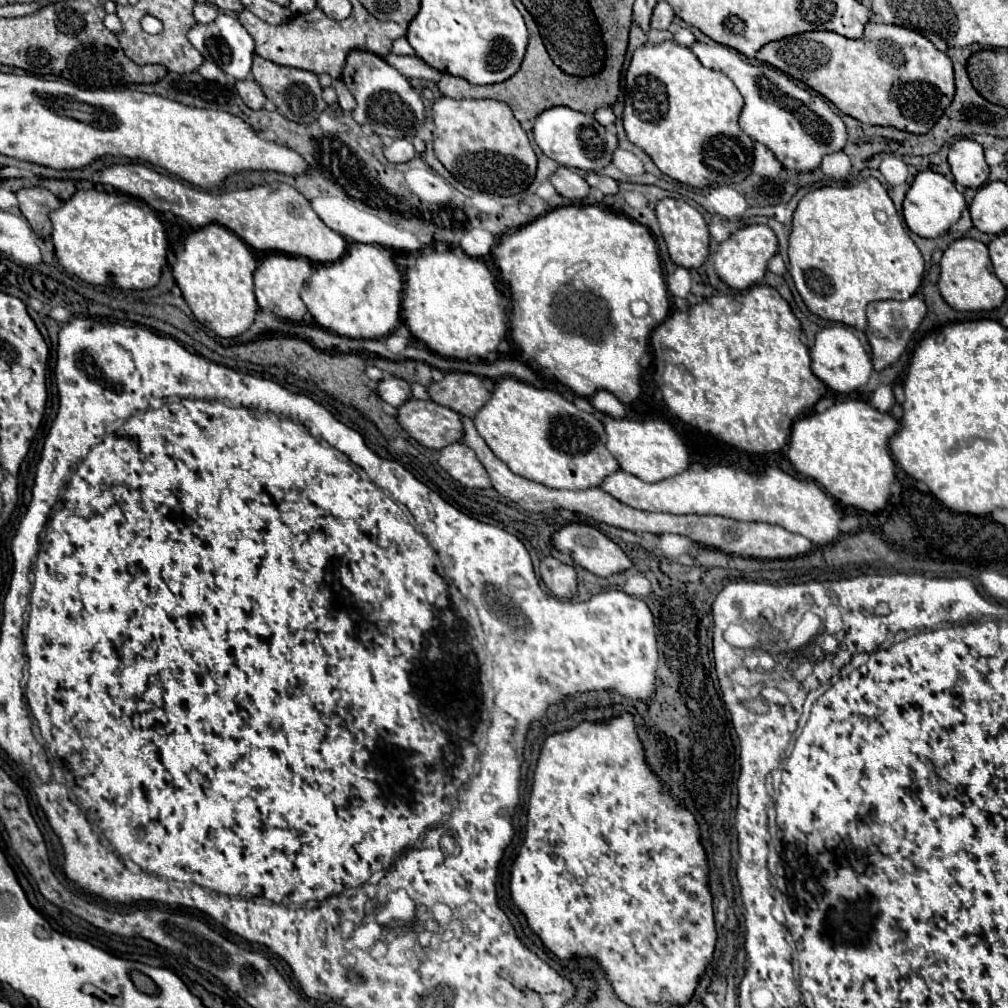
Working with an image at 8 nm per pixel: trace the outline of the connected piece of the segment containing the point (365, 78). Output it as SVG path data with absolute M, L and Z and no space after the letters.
M362 49L350 51L346 57L342 81L358 103L352 111L352 119L358 125L370 123L376 135L408 139L414 137L418 129L424 125L426 109L422 103L422 95L410 85L410 81L402 73L388 65L380 55Z

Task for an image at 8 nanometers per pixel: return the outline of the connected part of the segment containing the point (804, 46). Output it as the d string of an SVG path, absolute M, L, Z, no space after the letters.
M868 23L862 39L846 39L832 31L806 31L766 43L758 51L756 59L780 69L792 79L802 81L830 103L834 103L842 113L866 125L888 125L908 133L926 133L934 127L954 97L954 73L950 57L938 51L924 35L896 25Z

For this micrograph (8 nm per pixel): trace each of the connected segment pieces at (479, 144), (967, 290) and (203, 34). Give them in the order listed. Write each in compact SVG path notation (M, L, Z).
M440 97L434 107L434 151L438 161L464 187L494 195L520 195L536 177L538 159L512 109L494 99Z
M956 239L942 255L938 289L944 301L956 311L990 311L1004 303L1006 287L994 275L992 261L988 257L988 247L976 239Z
M220 13L216 21L190 29L188 33L190 43L204 55L206 61L216 63L224 73L232 75L234 79L246 79L252 67L252 55L254 55L254 39L248 35L248 31L242 27L242 23L228 13Z

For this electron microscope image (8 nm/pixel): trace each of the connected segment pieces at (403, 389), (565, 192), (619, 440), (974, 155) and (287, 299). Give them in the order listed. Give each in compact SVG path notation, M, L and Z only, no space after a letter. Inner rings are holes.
M386 375L382 381L378 381L378 387L376 387L376 393L382 401L398 407L402 405L406 399L410 399L410 385L398 377L392 377L392 375Z
M560 167L550 177L550 181L556 187L556 191L566 199L584 199L590 193L590 185L586 183L586 179L568 167Z
M604 417L602 419L604 431L606 431L606 449L616 457L620 463L620 469L646 481L646 483L656 483L662 481L670 475L676 475L688 467L688 449L680 441L680 437L674 433L674 429L660 421L628 421L628 419L614 419L614 417Z
M958 139L950 145L948 153L948 163L954 175L954 181L978 189L988 181L990 169L988 163L984 161L984 149L980 143L972 139Z
M268 255L260 262L260 267L254 271L254 293L256 301L262 309L270 309L274 315L286 321L302 321L306 313L306 305L300 299L300 289L304 287L306 279L312 275L312 265L308 259L292 257L292 255Z

